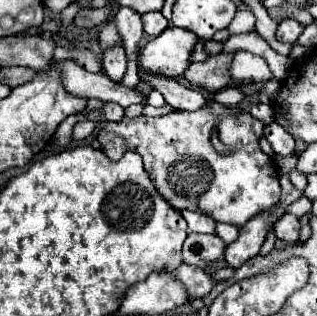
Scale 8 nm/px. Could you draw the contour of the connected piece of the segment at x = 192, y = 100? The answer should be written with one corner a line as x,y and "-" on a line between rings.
137,64
137,70
139,70
139,80
149,84
151,88
159,90
163,94
165,102
175,110
199,110
201,106
207,104
207,100
201,92
179,84
179,80
175,80
175,78
163,78
159,74
153,74
153,72
145,70
141,64

